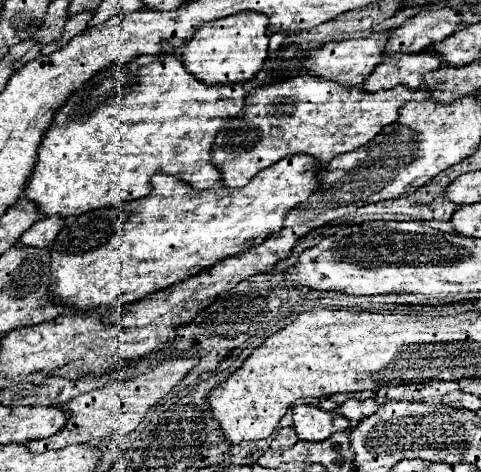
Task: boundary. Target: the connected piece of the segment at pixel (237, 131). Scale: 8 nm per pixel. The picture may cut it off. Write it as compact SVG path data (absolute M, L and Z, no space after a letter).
M296 76L284 84L272 84L270 88L256 88L248 96L248 108L244 116L228 120L216 148L212 150L212 162L224 172L224 186L246 186L254 174L272 166L274 162L292 154L312 154L318 162L328 162L338 154L352 152L368 144L386 124L396 122L400 108L408 100L428 100L432 90L394 86L388 90L366 92L362 86L342 86L336 80L322 76Z

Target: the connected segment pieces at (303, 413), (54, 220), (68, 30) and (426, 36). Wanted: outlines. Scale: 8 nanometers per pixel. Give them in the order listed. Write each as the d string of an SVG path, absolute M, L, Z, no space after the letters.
M308 404L294 406L292 418L294 418L294 430L296 430L298 438L310 440L310 442L326 440L334 432L350 428L348 420L344 420L344 416L340 416L336 410L326 412L316 406L308 406Z
M44 216L42 220L34 222L32 228L28 228L22 234L20 244L24 244L24 246L40 246L40 248L48 246L56 238L56 234L60 232L62 222L64 222L64 218L60 218L60 216Z
M80 12L80 14L72 16L72 18L66 22L66 26L64 26L64 34L60 36L60 40L58 40L58 42L54 40L54 42L50 42L48 46L44 46L44 48L42 48L42 54L50 54L52 50L66 46L74 36L82 34L82 32L86 30L86 26L88 26L88 22L90 22L92 16L94 16L92 12Z
M428 10L418 12L416 16L408 18L402 26L392 30L386 54L388 52L420 52L420 48L430 48L440 40L446 40L456 30L464 26L462 14L456 10Z

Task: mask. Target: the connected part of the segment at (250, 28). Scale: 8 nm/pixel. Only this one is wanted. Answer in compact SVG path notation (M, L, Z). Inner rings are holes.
M238 12L226 18L210 20L198 28L182 52L186 68L206 84L232 84L252 80L262 70L268 56L268 16L260 12Z

